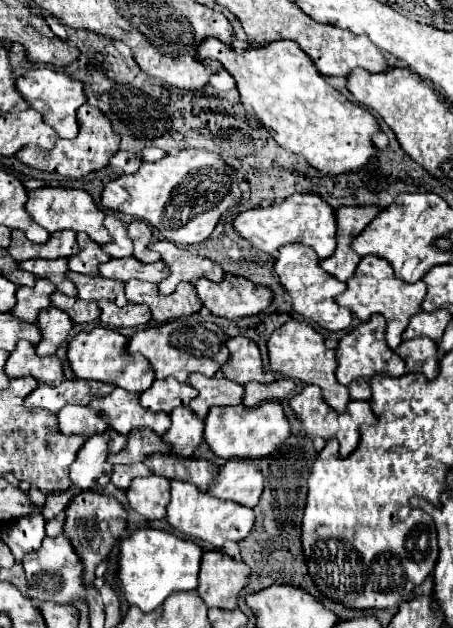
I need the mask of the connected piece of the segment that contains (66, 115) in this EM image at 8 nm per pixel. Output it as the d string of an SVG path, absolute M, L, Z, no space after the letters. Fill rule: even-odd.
M36 68L20 76L16 80L16 88L22 94L22 98L28 102L28 106L42 114L44 124L48 124L58 134L58 138L76 138L78 134L76 110L86 100L82 92L82 82L72 80L68 74L52 70L52 68Z

